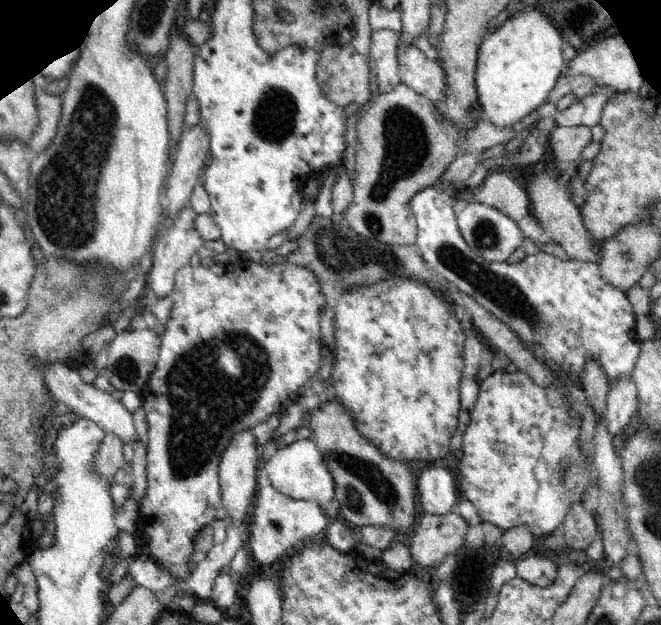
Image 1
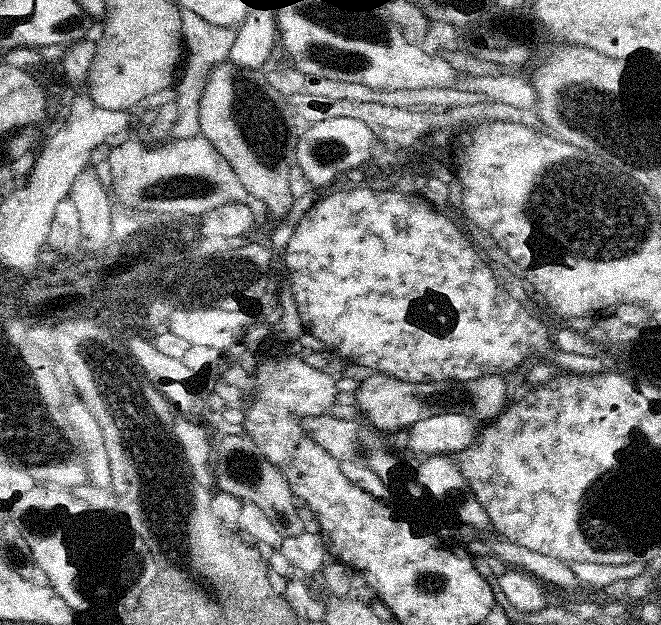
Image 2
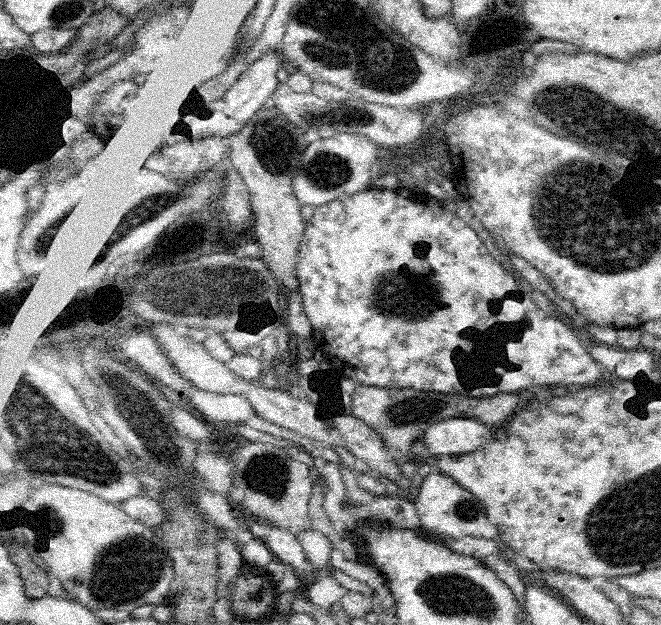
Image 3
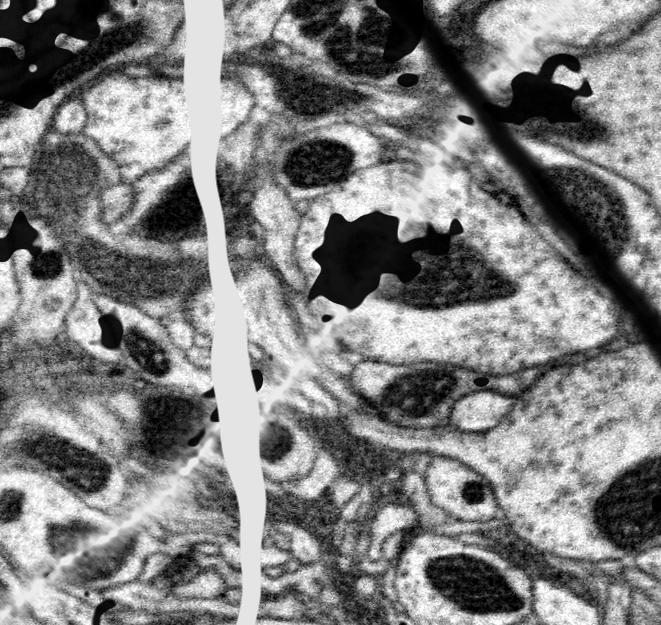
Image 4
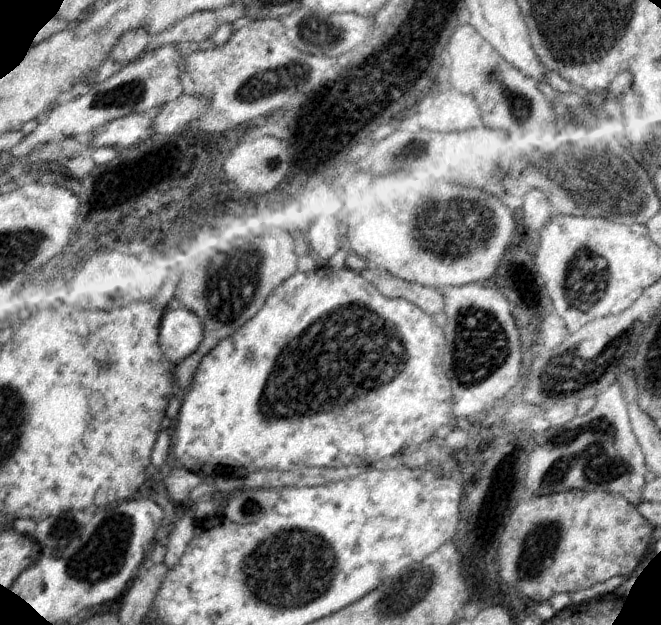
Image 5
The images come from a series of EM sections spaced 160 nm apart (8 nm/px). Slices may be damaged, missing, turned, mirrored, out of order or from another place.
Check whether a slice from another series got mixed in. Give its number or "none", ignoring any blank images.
none

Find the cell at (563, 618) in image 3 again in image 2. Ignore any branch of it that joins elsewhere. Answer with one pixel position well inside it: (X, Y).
(524, 593)

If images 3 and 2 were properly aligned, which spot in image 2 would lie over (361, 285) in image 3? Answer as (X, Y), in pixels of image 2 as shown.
(344, 276)

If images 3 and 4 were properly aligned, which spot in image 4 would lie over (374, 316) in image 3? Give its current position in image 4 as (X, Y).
(389, 287)

